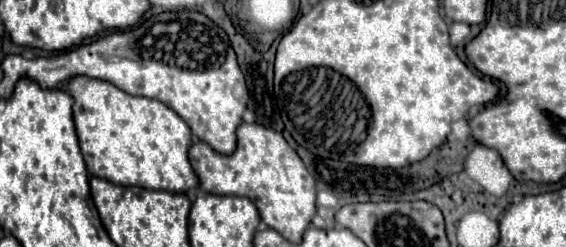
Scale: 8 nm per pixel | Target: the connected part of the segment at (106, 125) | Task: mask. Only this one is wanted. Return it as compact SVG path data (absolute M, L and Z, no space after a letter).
M68 79L60 89L68 91L74 99L74 121L80 139L80 149L90 175L112 181L116 185L134 185L142 189L162 189L170 193L188 193L198 187L198 177L190 165L188 149L192 145L190 127L164 103L148 97L134 97L118 87L98 79Z

